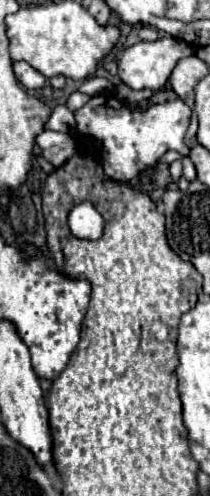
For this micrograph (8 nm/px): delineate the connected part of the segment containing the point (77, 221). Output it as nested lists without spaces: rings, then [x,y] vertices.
[[[85,201],[69,213],[69,227],[79,239],[99,239],[103,235],[103,217]]]

